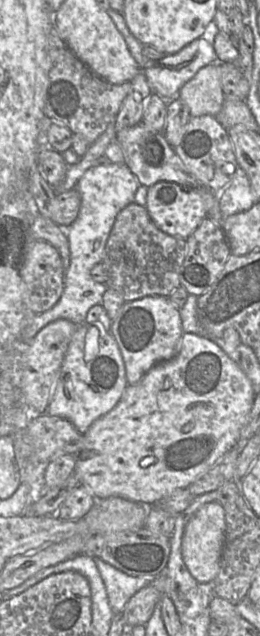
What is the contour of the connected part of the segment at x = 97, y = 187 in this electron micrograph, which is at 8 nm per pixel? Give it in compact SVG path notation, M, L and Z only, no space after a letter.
M102 163L89 168L79 179L76 189L81 198L80 210L75 221L66 230L70 264L65 274L65 286L58 302L42 313L27 311L19 334L19 344L22 352L31 344L36 334L47 324L66 319L75 325L85 322L88 310L101 304L107 290L105 283L95 281L91 276L92 268L103 261L104 251L110 232L119 212L134 202L135 194L140 186L136 175L125 163Z

